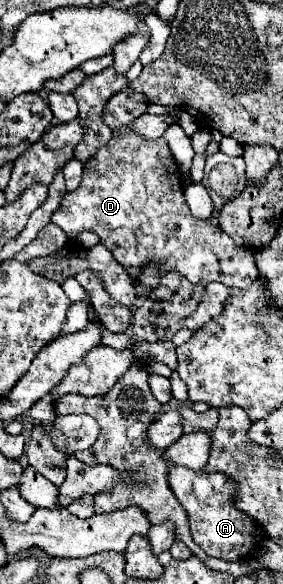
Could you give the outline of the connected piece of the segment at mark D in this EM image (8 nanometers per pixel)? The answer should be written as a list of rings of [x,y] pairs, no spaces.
[[[130,86],[116,92],[108,100],[108,104],[104,106],[104,122],[112,128],[114,138],[84,164],[84,176],[80,186],[72,192],[66,192],[66,196],[60,202],[60,208],[52,214],[52,224],[64,230],[66,236],[76,236],[82,230],[96,232],[102,238],[102,244],[114,254],[114,258],[126,270],[132,270],[134,276],[138,276],[138,270],[146,268],[148,262],[158,262],[162,268],[176,270],[194,284],[206,286],[208,282],[216,280],[230,288],[250,286],[252,280],[256,280],[258,276],[254,252],[250,248],[236,246],[232,238],[226,236],[210,220],[196,220],[190,214],[190,208],[182,196],[178,166],[168,144],[164,140],[144,140],[130,130],[122,130],[122,126],[128,126],[134,118],[144,114],[146,106],[148,100],[142,94],[134,92]]]

